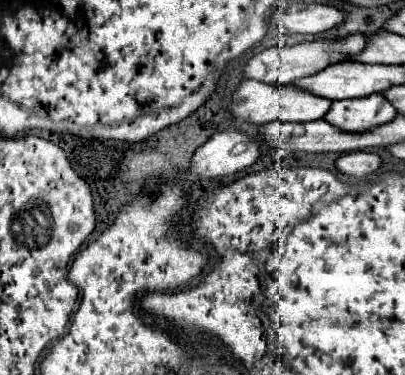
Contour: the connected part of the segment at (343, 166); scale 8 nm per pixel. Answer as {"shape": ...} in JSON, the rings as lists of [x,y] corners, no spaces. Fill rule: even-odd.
{"shape":[[[348,152],[336,160],[336,170],[348,176],[368,176],[382,164],[382,158],[374,152]]]}

